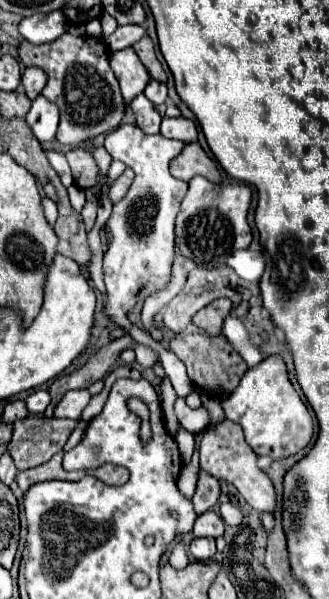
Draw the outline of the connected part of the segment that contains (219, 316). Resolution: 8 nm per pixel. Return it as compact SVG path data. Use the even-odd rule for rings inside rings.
M215 299L213 303L209 303L201 311L197 311L193 321L195 321L197 327L205 329L209 335L219 335L221 327L223 327L223 321L229 315L231 307L233 307L231 299Z

